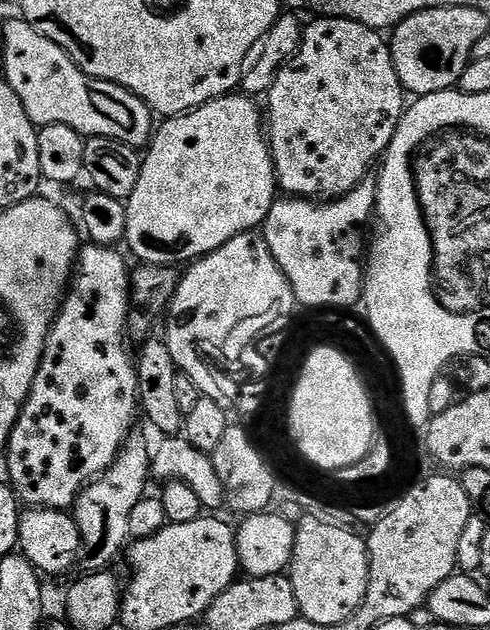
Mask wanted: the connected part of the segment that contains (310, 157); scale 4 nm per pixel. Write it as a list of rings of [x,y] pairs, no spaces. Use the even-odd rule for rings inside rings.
[[[320,16],[313,24],[305,23],[300,34],[300,49],[276,71],[274,82],[266,93],[266,135],[268,138],[268,150],[272,153],[276,182],[279,191],[288,198],[335,198],[344,196],[350,190],[354,190],[369,175],[368,172],[387,152],[394,134],[398,130],[398,122],[404,117],[406,107],[406,93],[400,84],[398,70],[392,61],[392,49],[389,41],[384,40],[379,31],[366,26],[357,20],[342,20],[331,16]]]

